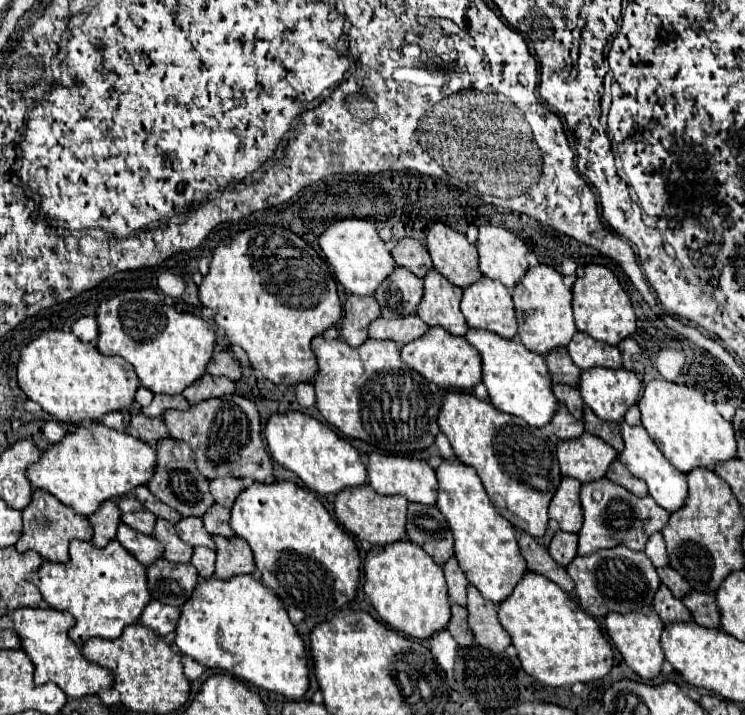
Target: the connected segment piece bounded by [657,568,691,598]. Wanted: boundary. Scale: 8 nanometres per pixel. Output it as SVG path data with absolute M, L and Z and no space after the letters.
M657 568L657 574L659 574L661 582L673 592L675 598L685 598L691 592L689 584L673 568Z

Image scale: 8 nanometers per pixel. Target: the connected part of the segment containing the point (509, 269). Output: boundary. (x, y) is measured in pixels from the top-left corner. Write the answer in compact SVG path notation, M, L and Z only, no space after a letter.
M479 226L477 250L481 272L507 288L515 288L529 270L527 246L501 226Z

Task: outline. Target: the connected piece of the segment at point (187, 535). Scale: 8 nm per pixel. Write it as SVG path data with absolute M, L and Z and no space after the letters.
M181 518L179 524L175 524L175 530L179 532L179 538L191 546L207 546L215 550L213 536L205 530L201 518Z

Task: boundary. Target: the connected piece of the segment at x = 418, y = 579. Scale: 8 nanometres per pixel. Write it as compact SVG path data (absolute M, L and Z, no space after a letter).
M411 540L387 544L383 548L373 546L365 558L365 594L371 598L379 618L415 640L427 640L445 630L451 620L451 602L447 596L447 584L443 568L431 560Z

